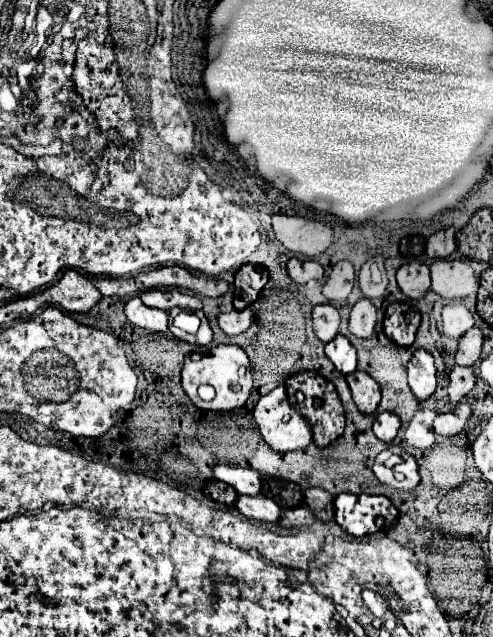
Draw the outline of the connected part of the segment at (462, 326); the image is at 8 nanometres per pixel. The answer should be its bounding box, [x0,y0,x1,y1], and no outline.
[442,301,474,339]

